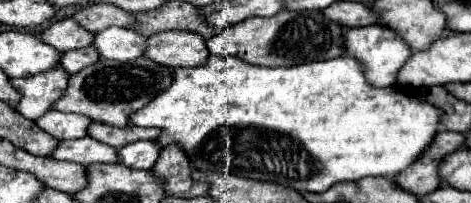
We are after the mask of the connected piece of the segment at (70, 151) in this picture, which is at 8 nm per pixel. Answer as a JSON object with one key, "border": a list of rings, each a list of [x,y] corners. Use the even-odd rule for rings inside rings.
{"border":[[[77,138],[77,140],[65,140],[59,142],[57,150],[51,154],[57,160],[69,160],[69,162],[77,162],[83,166],[95,164],[95,162],[117,162],[119,160],[119,152],[113,146],[107,146],[99,140],[91,140],[87,138]]]}

